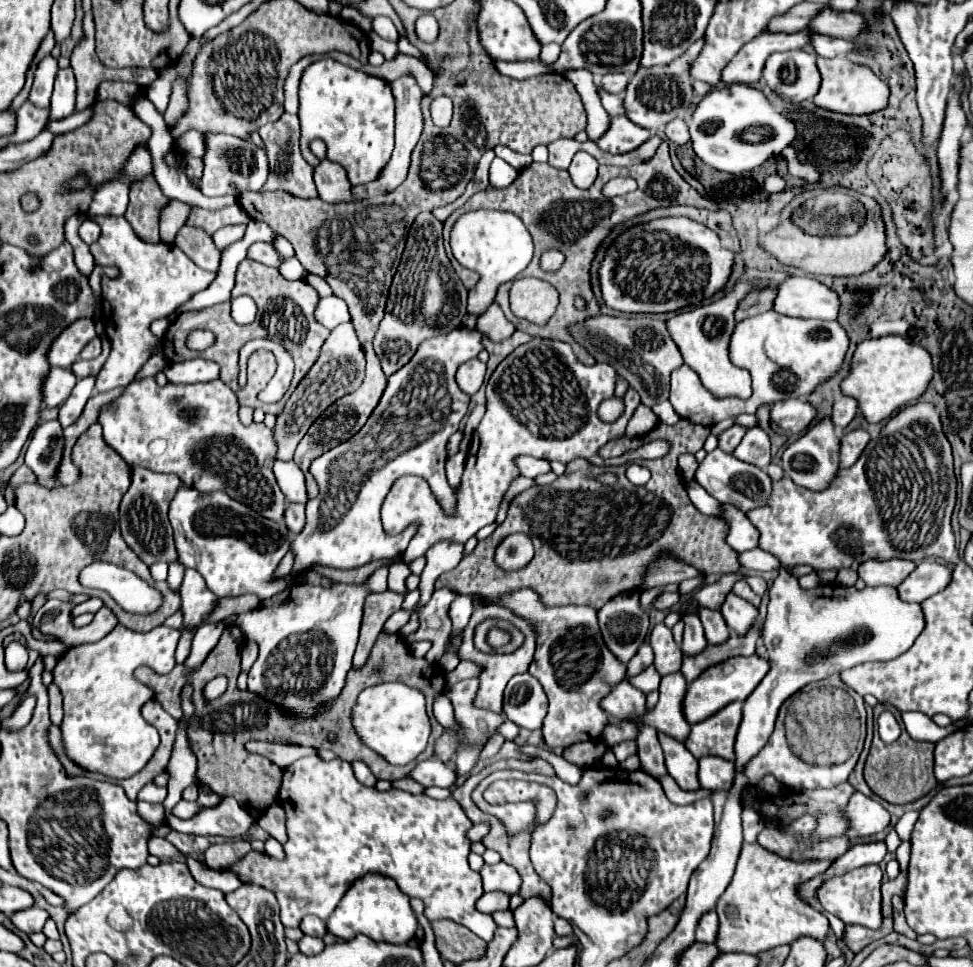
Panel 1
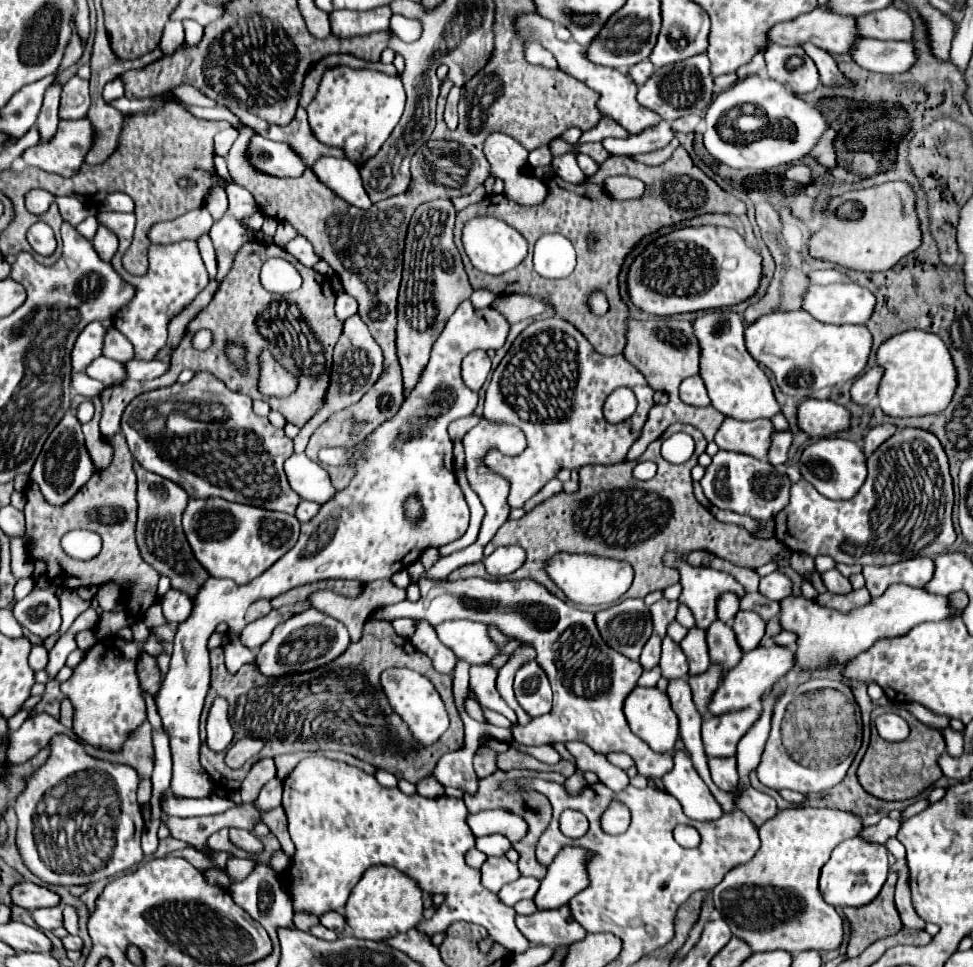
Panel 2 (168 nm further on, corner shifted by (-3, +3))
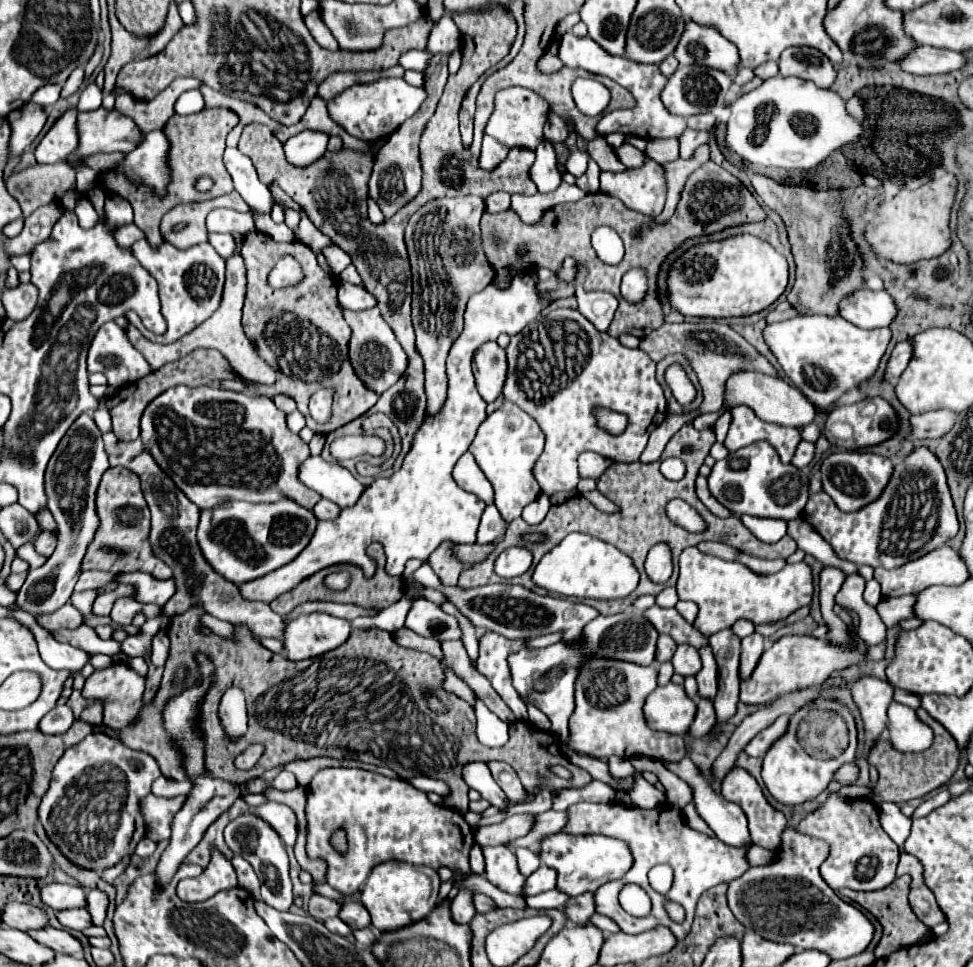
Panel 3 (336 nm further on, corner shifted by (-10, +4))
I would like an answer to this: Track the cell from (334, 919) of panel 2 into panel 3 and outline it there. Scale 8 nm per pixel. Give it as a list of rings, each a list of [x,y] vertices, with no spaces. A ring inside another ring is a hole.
[[[346,903],[338,915],[348,927],[352,929],[362,929],[370,925],[370,915],[366,911],[366,907],[362,907],[362,903]]]

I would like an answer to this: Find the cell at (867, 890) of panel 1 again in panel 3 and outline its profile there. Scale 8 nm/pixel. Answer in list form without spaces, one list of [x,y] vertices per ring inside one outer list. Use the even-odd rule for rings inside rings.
[[[832,793],[818,811],[798,823],[798,831],[830,843],[830,857],[822,863],[820,873],[834,891],[878,891],[888,887],[896,877],[900,849],[880,827],[878,805],[866,799],[840,799]]]

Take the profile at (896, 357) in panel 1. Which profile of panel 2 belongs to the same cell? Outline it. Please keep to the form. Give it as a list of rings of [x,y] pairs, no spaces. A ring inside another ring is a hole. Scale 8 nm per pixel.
[[[909,330],[893,336],[877,350],[877,364],[885,368],[879,384],[879,406],[891,418],[911,418],[939,414],[957,388],[955,364],[943,340],[931,332]]]

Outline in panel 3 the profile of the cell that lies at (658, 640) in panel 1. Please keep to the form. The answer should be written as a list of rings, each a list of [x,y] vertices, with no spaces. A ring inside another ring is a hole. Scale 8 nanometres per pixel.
[[[686,643],[678,645],[678,649],[676,649],[674,657],[672,657],[672,665],[674,665],[674,671],[680,673],[682,677],[696,675],[702,669],[698,649],[692,647],[692,645],[686,645]]]

